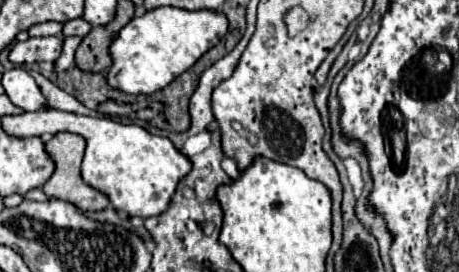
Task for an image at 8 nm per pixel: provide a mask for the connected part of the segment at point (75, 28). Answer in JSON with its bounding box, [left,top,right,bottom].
[63,17,91,37]

